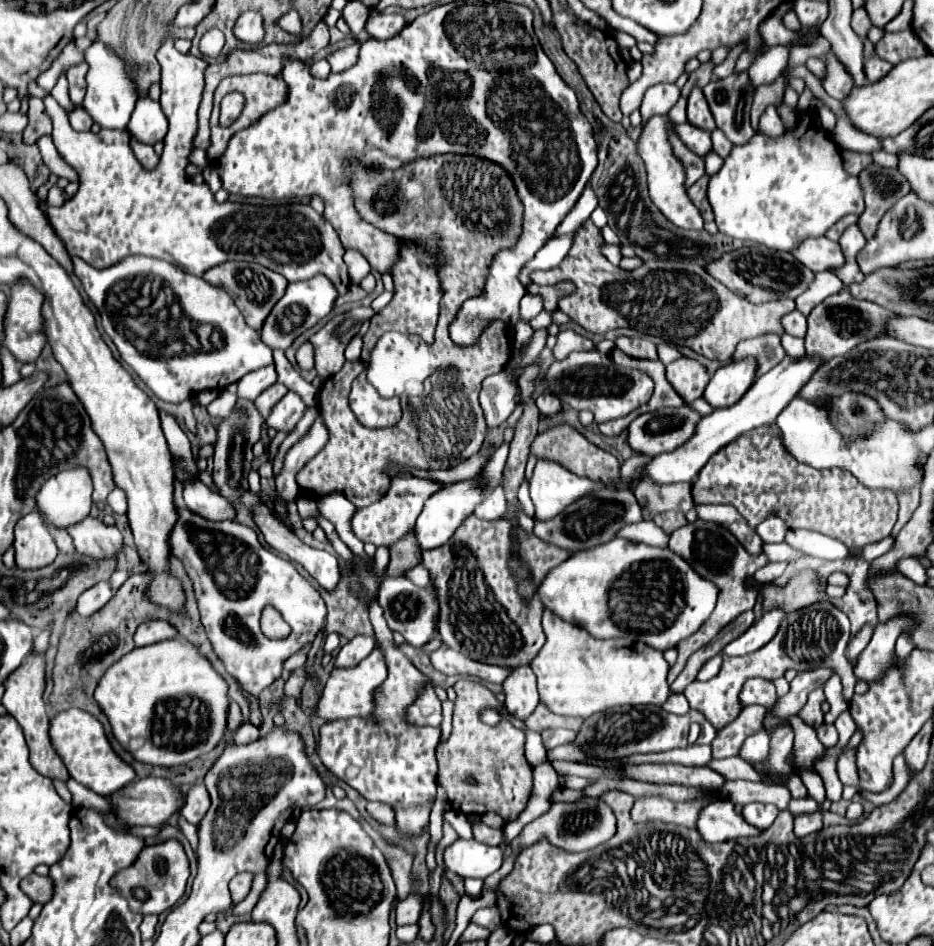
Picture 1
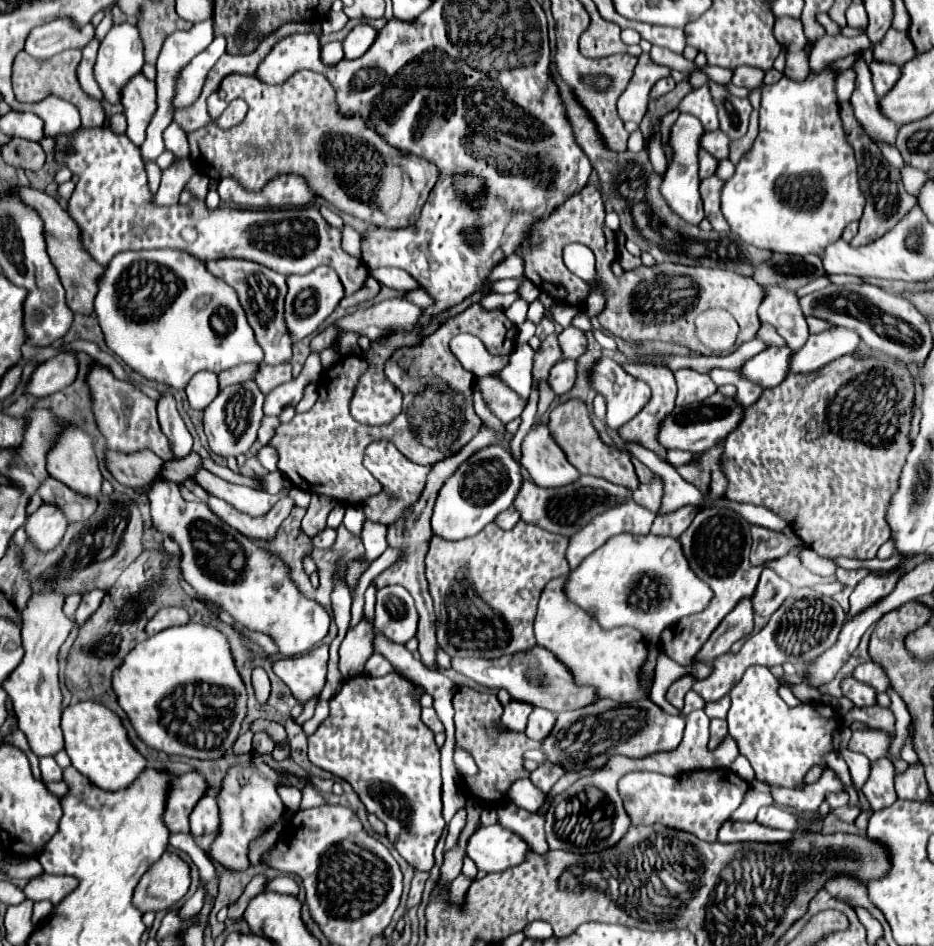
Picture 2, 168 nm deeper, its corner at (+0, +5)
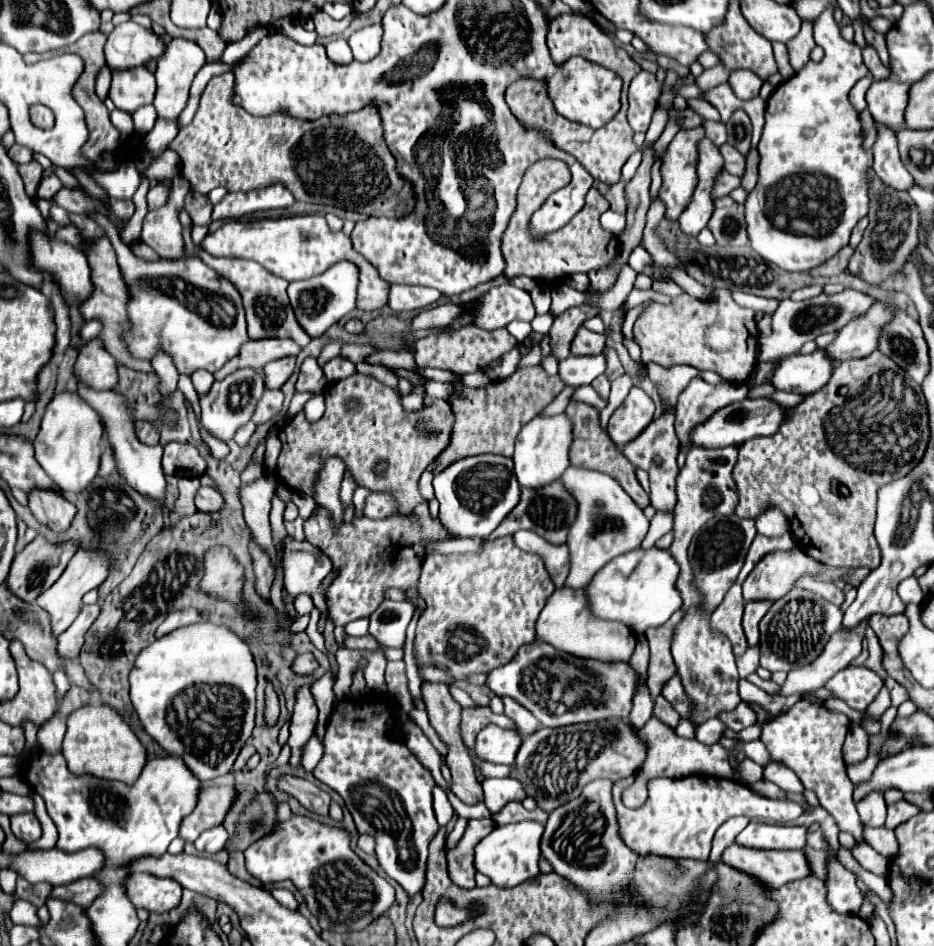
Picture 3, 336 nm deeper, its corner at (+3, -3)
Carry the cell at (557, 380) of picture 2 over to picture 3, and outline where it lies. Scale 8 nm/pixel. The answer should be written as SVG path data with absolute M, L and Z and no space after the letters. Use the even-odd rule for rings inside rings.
M569 355L565 361L559 361L559 377L567 387L575 387L575 389L589 385L603 371L605 371L603 355L597 355L597 357Z

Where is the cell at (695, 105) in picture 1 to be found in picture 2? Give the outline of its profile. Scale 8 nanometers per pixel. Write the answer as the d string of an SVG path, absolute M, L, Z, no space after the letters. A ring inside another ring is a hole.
M702 85L696 91L690 91L682 99L678 111L680 113L690 113L690 115L698 117L706 131L716 131L720 127L720 123L718 123L718 109L716 109L716 105L712 101L708 85Z

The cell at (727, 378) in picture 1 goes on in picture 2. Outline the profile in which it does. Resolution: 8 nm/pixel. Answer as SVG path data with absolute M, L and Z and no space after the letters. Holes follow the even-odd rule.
M768 347L766 351L752 357L740 373L762 387L780 385L790 373L792 353L794 351L790 347Z

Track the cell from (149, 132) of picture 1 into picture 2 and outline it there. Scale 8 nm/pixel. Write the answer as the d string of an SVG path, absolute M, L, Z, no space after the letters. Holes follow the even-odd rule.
M142 73L138 77L132 77L122 87L122 105L126 107L126 119L128 119L128 139L140 147L146 139L146 127L150 123L150 117L156 111L156 85L154 81L146 79Z

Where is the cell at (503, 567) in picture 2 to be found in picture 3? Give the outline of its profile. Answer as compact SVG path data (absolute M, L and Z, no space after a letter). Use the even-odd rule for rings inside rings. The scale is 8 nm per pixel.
M509 535L481 541L479 553L427 555L419 577L425 611L415 635L417 663L441 667L455 679L509 663L523 645L535 641L535 621L553 591L555 583L543 559L521 551Z

